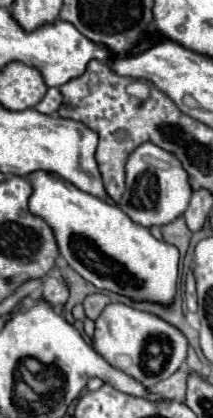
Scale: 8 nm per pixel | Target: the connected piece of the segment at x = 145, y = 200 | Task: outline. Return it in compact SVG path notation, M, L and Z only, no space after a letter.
M153 143L139 145L129 161L127 161L127 181L125 181L125 193L119 201L119 207L141 227L153 227L153 225L167 225L175 221L189 205L191 199L191 185L187 181L187 173L183 171L181 163L175 159L175 155L159 149Z

